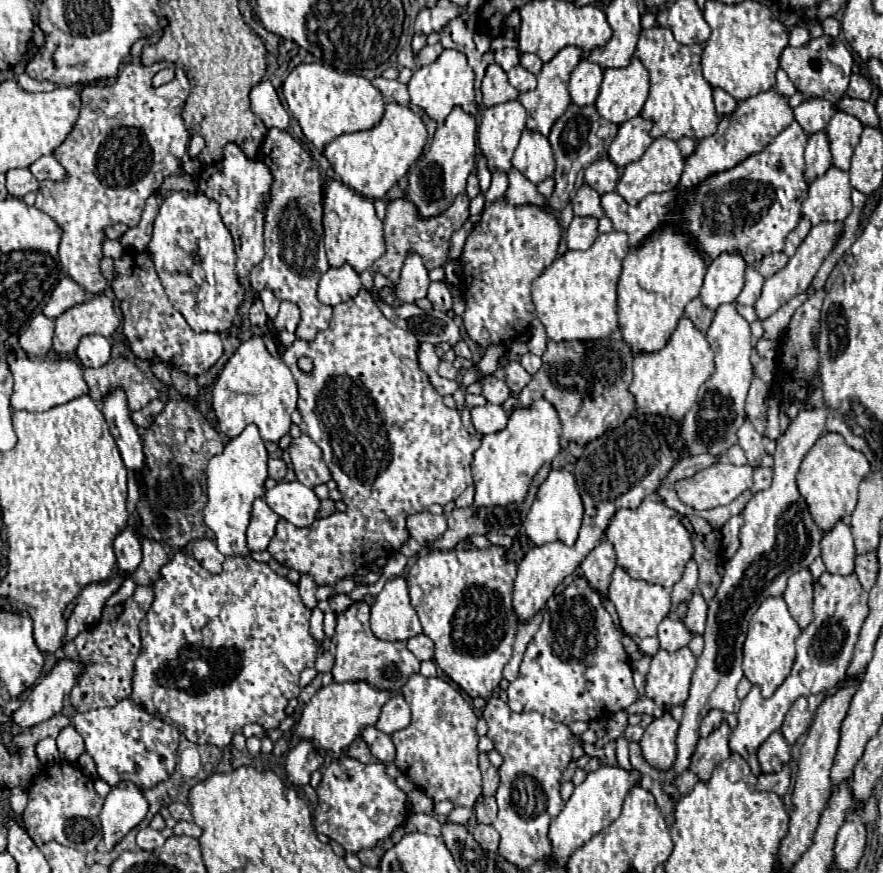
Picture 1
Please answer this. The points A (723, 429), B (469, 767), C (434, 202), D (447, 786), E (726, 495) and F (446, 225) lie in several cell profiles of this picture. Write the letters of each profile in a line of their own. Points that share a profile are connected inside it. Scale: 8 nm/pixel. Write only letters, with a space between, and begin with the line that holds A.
A
B D
C
E
F

